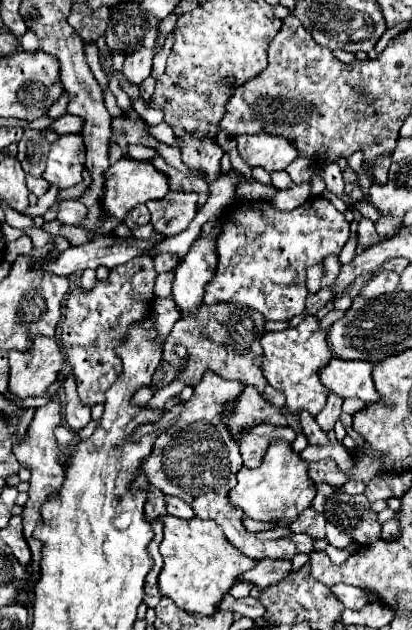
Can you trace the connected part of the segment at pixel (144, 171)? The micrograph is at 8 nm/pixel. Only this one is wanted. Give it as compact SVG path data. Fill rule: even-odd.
M121 158L115 166L111 166L105 174L107 182L105 182L105 196L103 196L103 210L117 218L123 220L123 216L133 210L137 204L141 202L149 202L149 200L159 200L165 198L165 194L169 192L169 182L167 182L167 174L157 170L153 166L153 160L133 160L133 158Z

